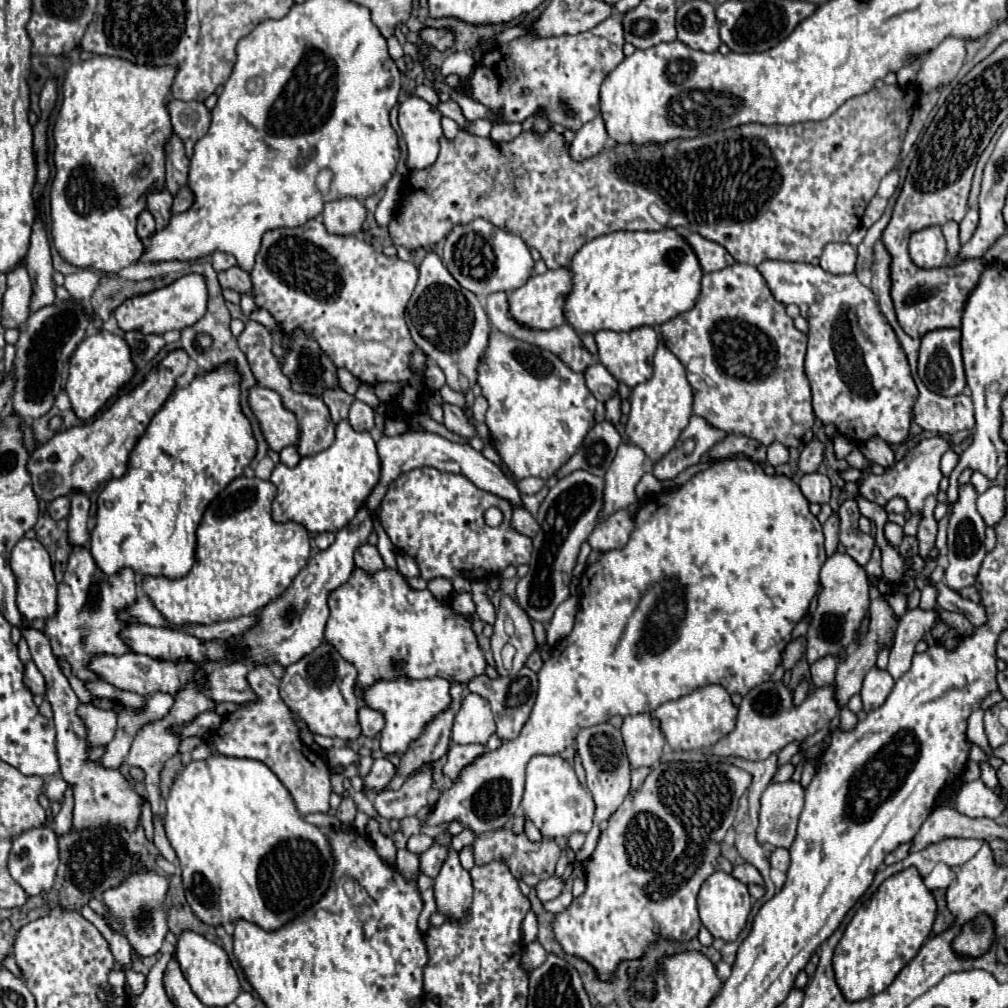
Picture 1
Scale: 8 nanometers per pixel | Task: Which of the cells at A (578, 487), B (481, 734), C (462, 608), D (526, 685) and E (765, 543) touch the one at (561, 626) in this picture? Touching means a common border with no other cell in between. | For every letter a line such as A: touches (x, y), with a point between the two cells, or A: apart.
A: touches (556, 609)
B: apart
C: apart
D: apart
E: touches (573, 622)

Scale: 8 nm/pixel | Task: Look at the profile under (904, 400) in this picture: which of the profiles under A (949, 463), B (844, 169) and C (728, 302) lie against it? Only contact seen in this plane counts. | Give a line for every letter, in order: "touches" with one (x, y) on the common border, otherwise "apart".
A: apart
B: touches (784, 260)
C: touches (808, 377)

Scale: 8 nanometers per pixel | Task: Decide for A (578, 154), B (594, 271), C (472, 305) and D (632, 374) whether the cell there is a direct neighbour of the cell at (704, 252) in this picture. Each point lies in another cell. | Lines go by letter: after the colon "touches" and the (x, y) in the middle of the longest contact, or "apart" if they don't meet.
A: apart
B: touches (693, 251)
C: apart
D: apart

